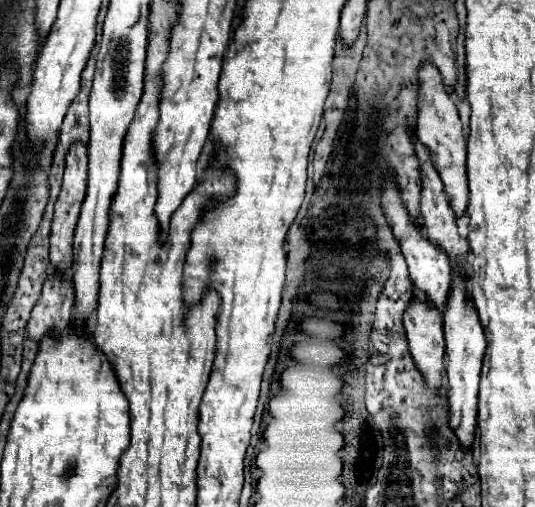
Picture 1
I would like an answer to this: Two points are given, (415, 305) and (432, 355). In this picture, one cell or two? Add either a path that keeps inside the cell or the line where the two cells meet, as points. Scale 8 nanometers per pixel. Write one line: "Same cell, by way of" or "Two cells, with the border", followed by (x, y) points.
Same cell, by way of (419, 329), (417, 339)

